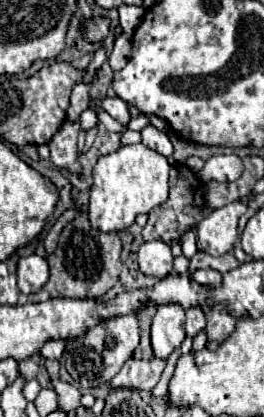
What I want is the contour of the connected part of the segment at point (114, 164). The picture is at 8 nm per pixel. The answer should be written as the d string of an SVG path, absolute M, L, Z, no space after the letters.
M143 142L121 146L119 150L99 158L93 168L93 186L89 198L89 220L103 232L117 232L135 222L137 214L147 214L169 198L169 170L167 158Z

